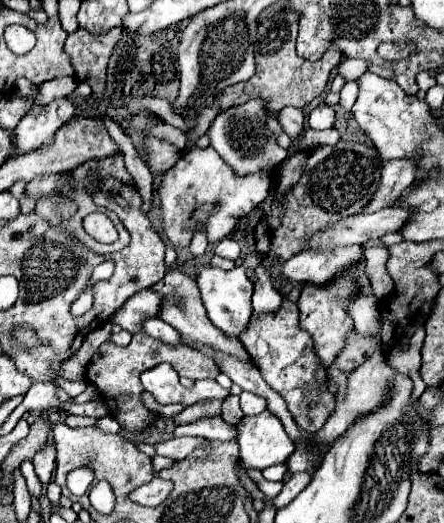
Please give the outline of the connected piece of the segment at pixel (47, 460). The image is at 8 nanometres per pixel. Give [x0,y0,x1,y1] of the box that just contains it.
[33,441,57,483]

